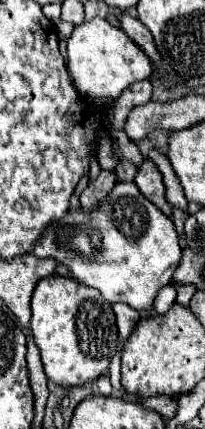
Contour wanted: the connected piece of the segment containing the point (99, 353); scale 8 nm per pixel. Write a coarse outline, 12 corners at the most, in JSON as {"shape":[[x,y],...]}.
{"shape":[[53,274],[33,340],[51,382],[81,386],[117,352],[113,306]]}

